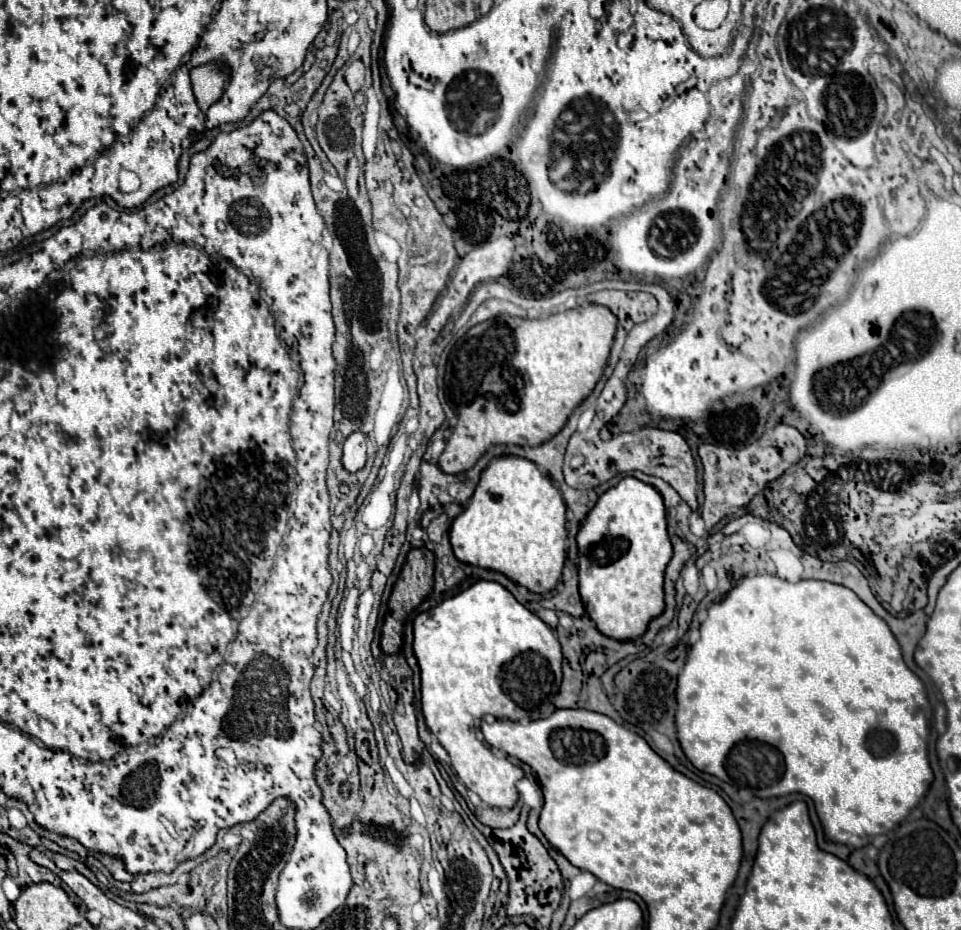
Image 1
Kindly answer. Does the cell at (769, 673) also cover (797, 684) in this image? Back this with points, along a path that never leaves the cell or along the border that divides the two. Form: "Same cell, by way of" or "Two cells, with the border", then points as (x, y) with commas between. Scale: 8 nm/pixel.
Same cell, by way of (784, 672)

